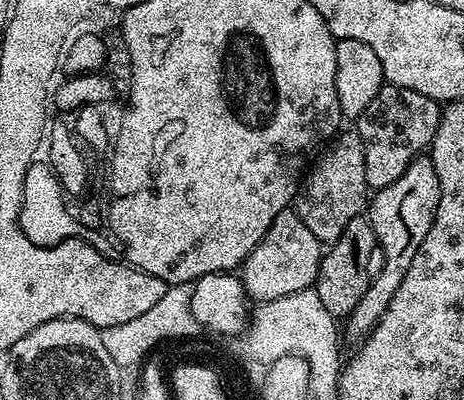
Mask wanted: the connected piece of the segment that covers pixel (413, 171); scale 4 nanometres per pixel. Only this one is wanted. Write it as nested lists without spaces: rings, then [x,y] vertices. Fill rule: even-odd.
[[[427,153],[418,155],[409,165],[409,169],[405,169],[405,173],[401,173],[401,177],[393,181],[393,185],[378,188],[370,196],[369,218],[373,225],[373,233],[377,233],[381,262],[374,277],[371,278],[369,289],[365,289],[365,297],[361,297],[361,301],[357,301],[357,309],[353,309],[350,315],[346,316],[346,338],[348,335],[349,338],[356,339],[355,341],[362,341],[377,325],[389,301],[393,301],[393,293],[397,293],[398,287],[401,286],[413,257],[417,257],[417,249],[421,249],[421,241],[425,241],[425,233],[429,233],[433,225],[438,204],[437,169],[433,165],[430,154]]]

